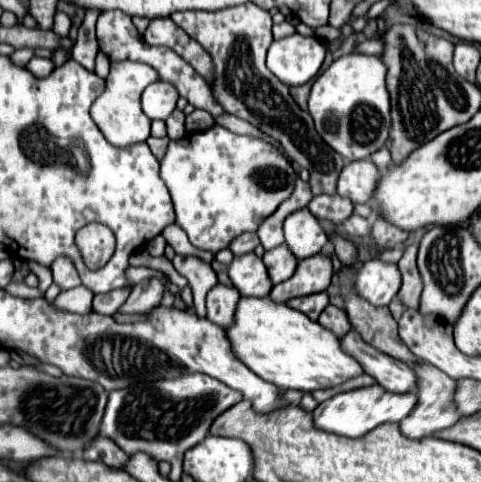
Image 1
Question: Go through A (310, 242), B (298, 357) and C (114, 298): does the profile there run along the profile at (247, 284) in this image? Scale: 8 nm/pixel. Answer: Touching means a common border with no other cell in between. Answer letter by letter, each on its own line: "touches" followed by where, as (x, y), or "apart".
A: apart
B: touches (254, 296)
C: apart

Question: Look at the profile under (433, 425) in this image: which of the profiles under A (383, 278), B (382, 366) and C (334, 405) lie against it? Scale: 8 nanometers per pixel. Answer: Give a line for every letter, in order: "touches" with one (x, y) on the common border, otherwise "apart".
A: apart
B: touches (416, 375)
C: touches (413, 409)

